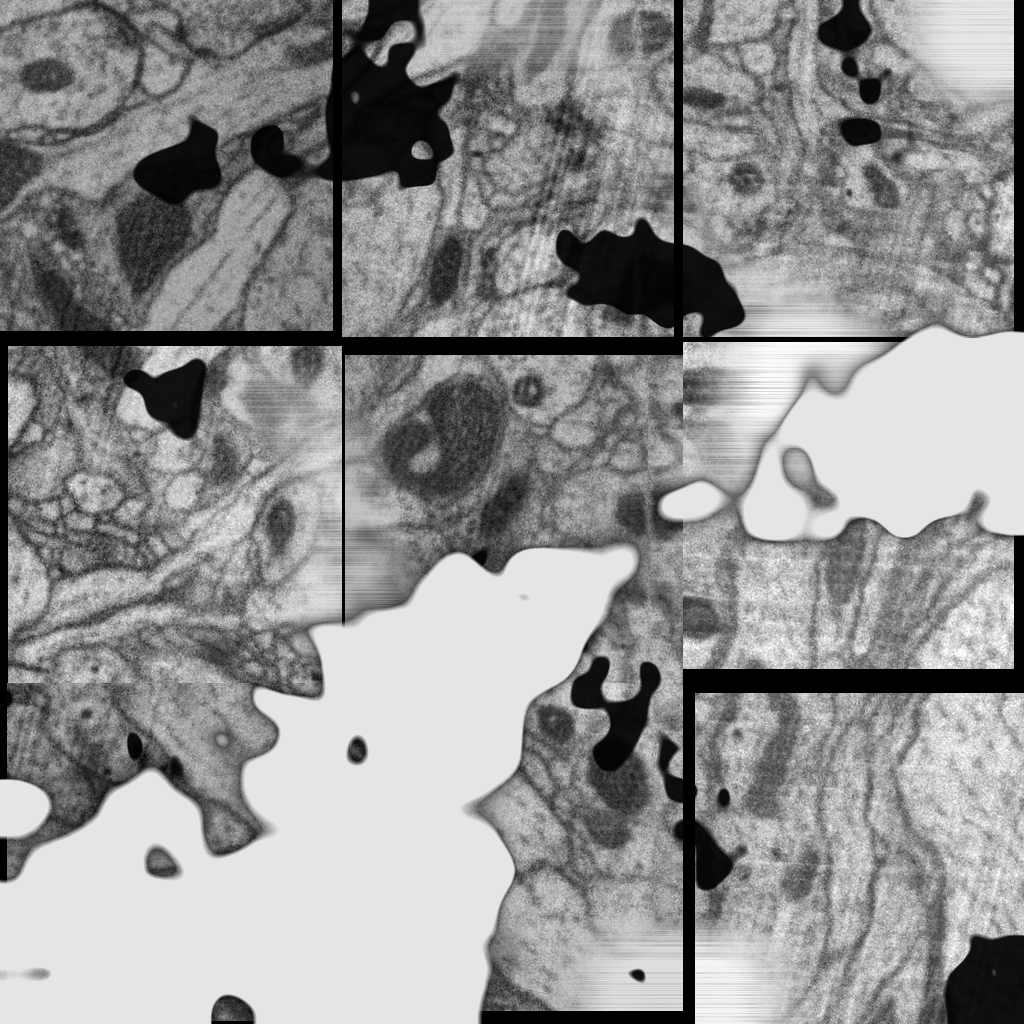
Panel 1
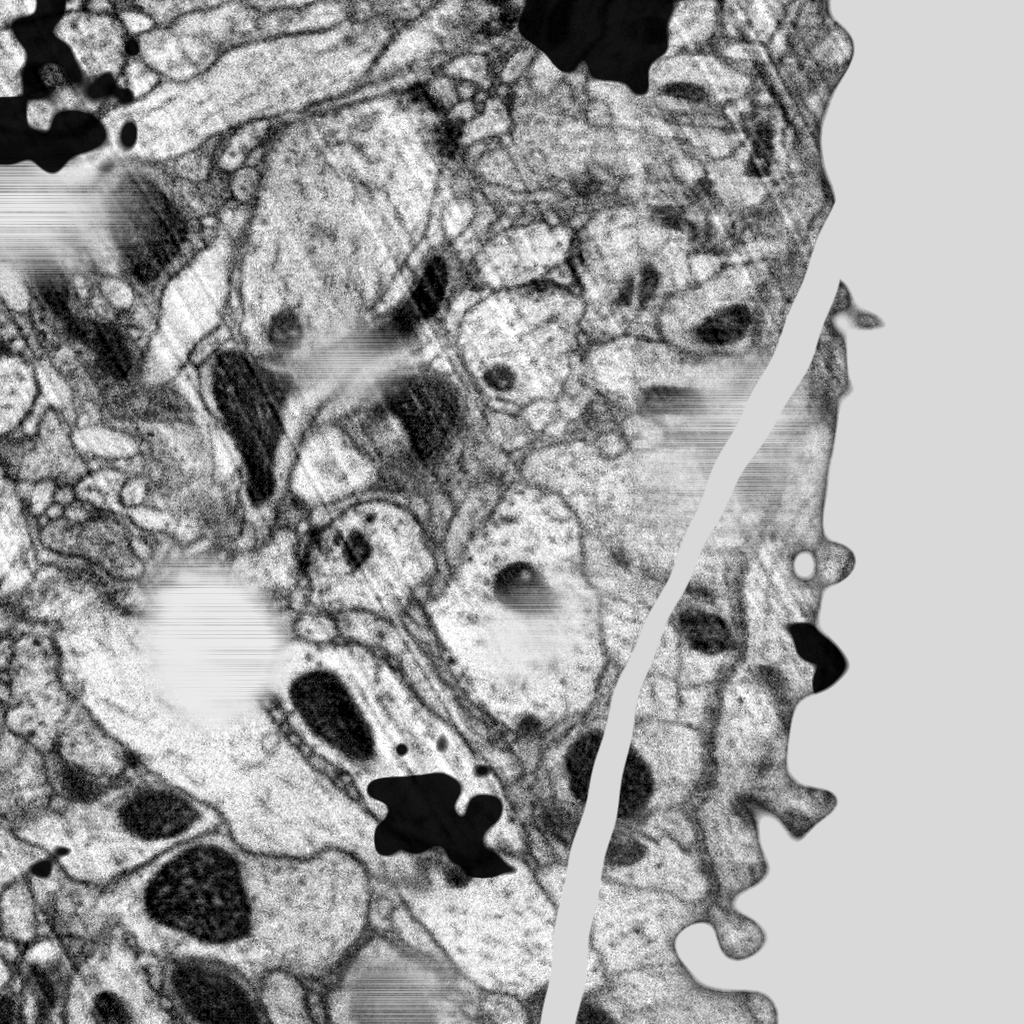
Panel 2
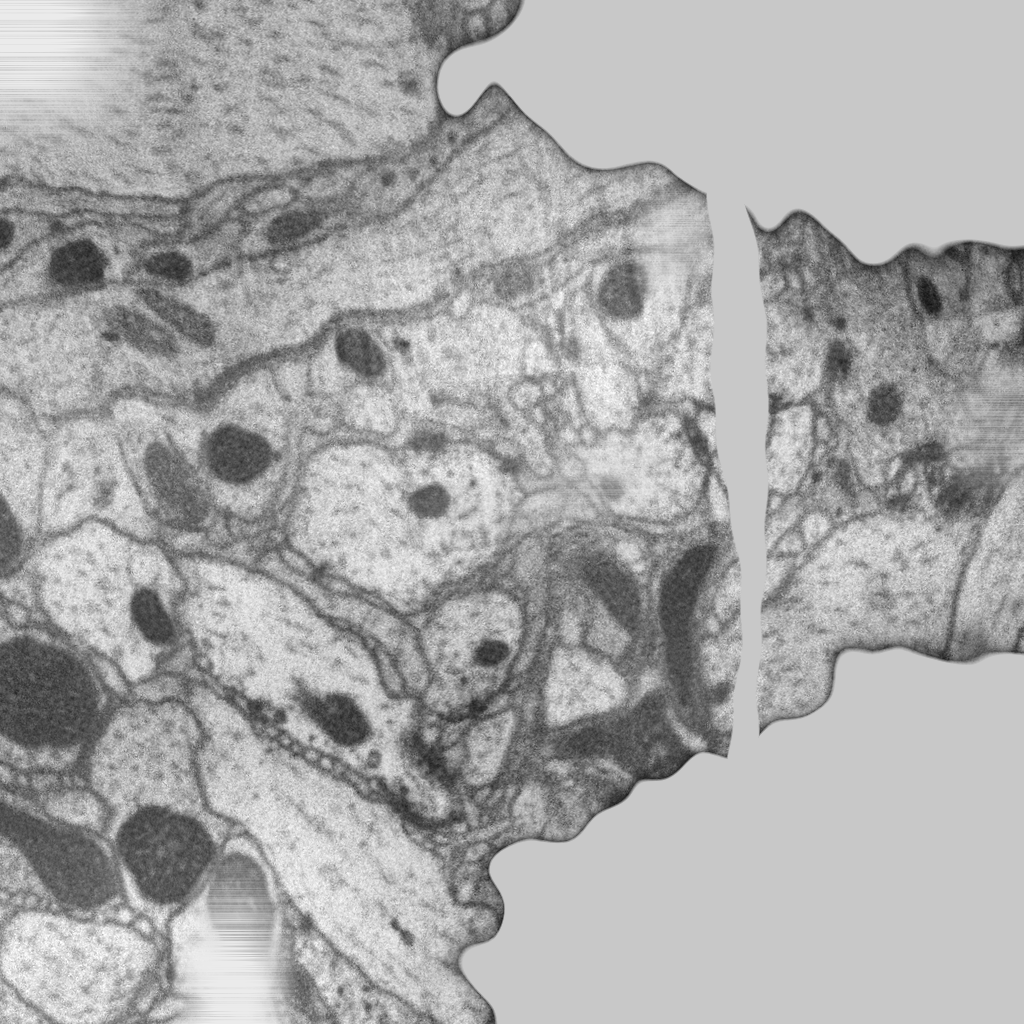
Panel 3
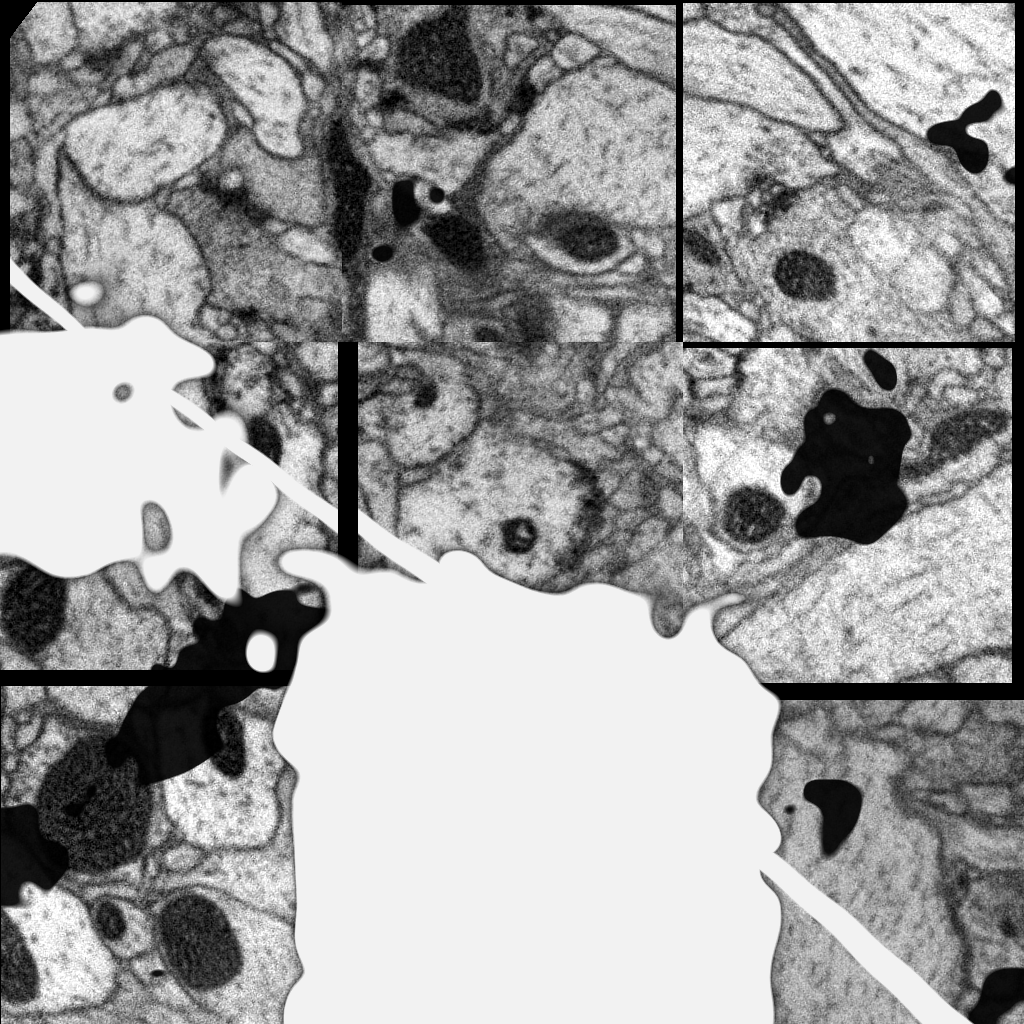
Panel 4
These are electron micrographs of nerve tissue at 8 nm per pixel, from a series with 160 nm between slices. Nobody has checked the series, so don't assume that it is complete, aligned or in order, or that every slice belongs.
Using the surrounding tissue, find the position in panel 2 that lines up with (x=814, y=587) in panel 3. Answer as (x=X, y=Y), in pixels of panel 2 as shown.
(x=377, y=229)

